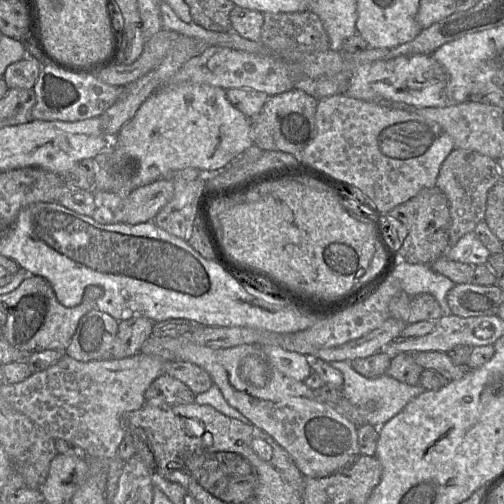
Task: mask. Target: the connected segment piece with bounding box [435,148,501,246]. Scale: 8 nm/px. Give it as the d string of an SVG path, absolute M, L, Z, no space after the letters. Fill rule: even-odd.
M455 148L444 159L439 169L435 186L447 197L451 224L449 228L449 246L453 246L466 233L474 231L476 225L483 221L486 210L488 191L501 179L496 160L479 152Z

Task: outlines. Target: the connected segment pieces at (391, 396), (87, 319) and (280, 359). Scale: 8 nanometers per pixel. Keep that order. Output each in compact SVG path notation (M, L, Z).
M351 360L331 361L328 363L335 369L338 369L343 375L343 385L341 387L342 397L345 397L354 405L366 403L368 401L374 401L376 403L375 411L367 415L366 422L374 427L382 426L397 415L410 400L425 391L419 384L409 385L396 380L386 373L375 378L367 378L354 370L350 361Z
M96 309L87 312L80 319L65 354L84 362L110 359L118 325L119 321L105 312Z
M259 345L273 365L286 376L304 382L312 369L307 357L297 352L285 350L274 345Z

